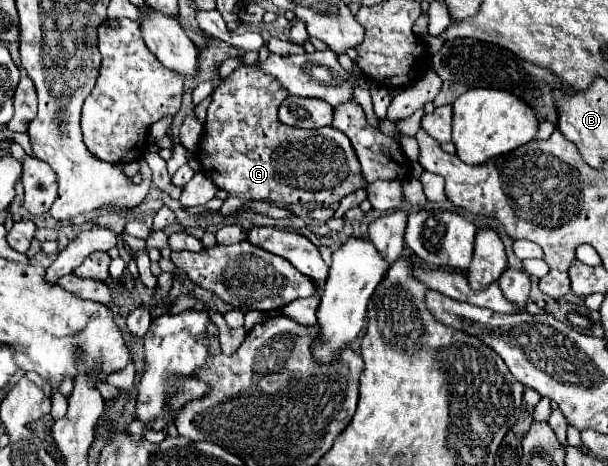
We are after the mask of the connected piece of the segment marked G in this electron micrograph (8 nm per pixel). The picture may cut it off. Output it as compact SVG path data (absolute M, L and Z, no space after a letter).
M245 65L221 79L213 91L197 159L203 161L205 175L229 193L221 207L223 215L239 213L251 201L339 203L345 195L365 187L347 135L335 127L307 131L279 121L279 105L288 95L277 79Z

